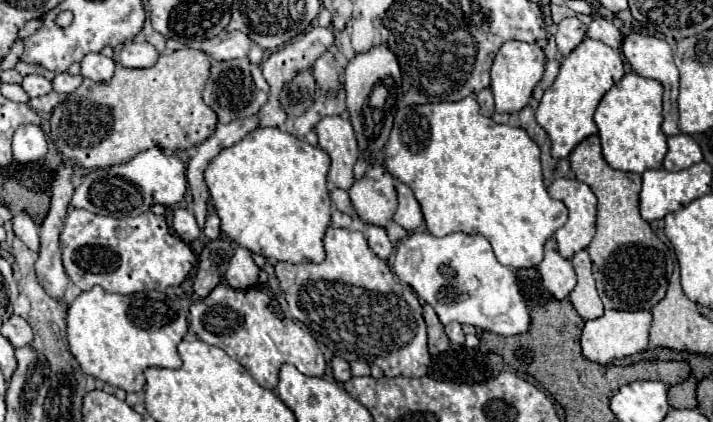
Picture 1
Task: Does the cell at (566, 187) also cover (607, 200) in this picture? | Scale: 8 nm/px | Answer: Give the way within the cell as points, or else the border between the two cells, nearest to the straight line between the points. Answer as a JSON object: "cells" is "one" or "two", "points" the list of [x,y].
{"cells":"two","points":[[572,175],[576,177],[576,180],[587,184],[597,198],[596,234],[594,234],[594,238],[592,238],[586,249]]}

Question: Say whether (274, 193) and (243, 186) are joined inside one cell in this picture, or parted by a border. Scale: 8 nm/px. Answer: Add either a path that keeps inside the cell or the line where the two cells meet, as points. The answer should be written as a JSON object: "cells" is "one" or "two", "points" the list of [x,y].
{"cells":"one","points":[[258,186]]}

